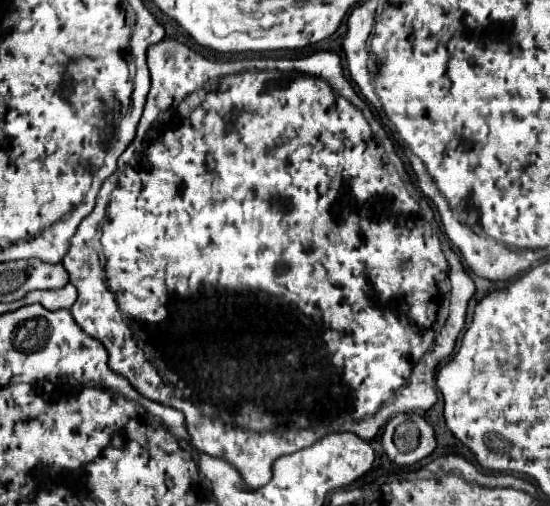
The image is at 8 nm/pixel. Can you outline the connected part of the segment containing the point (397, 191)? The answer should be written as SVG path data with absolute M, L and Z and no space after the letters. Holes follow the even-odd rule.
M164 39L164 41L160 41L160 43L156 43L156 45L152 45L152 47L150 47L150 49L148 49L148 67L150 67L150 75L152 75L152 87L150 87L150 93L148 93L148 99L146 99L146 107L144 107L144 115L142 115L142 119L140 119L140 125L138 125L138 133L136 133L136 139L134 139L134 141L132 141L132 145L130 145L130 147L128 147L128 149L126 149L126 151L124 151L124 153L122 153L122 155L120 155L120 159L118 159L118 171L122 171L122 169L124 169L124 167L126 167L126 163L128 163L128 159L130 159L130 157L132 157L132 155L134 155L134 153L136 153L136 151L140 151L140 149L142 149L142 151L140 151L140 153L136 153L136 155L134 155L134 157L132 157L132 161L130 161L130 163L128 163L128 167L126 167L126 169L124 169L124 175L120 175L120 183L118 183L118 173L116 173L116 175L112 175L112 177L108 177L108 181L106 181L106 183L104 183L104 185L102 185L102 189L100 189L100 193L98 193L98 199L96 199L96 207L94 207L94 211L92 211L92 213L90 213L90 215L88 215L88 217L86 217L86 219L84 219L84 221L82 221L82 223L80 223L80 227L78 227L78 231L76 231L76 235L74 235L74 237L72 237L72 239L70 239L70 249L68 249L68 253L66 253L66 257L64 257L64 259L62 259L62 265L64 265L64 269L66 269L66 271L68 271L68 275L70 275L70 283L72 283L72 285L74 285L74 287L76 287L76 289L78 289L78 299L76 299L76 303L74 303L74 305L72 305L72 309L70 309L70 311L72 311L72 317L74 317L74 319L76 319L76 323L78 323L78 325L80 325L80 327L82 327L82 329L84 329L84 331L86 331L86 333L88 333L88 335L92 335L92 337L94 337L94 339L98 339L98 341L100 341L100 343L104 343L104 347L106 347L106 351L108 351L108 365L109 365L109 367L110 367L110 368L111 368L111 369L112 369L112 370L113 370L113 371L115 371L115 372L116 372L116 373L118 373L118 374L120 374L120 375L122 375L122 376L124 376L124 377L125 377L125 378L126 378L126 379L127 379L127 380L128 380L128 381L129 381L129 382L130 382L130 385L132 385L132 387L134 387L134 389L136 389L136 391L138 391L138 393L140 393L140 395L144 395L144 397L146 397L146 399L150 399L150 401L156 401L156 403L160 403L160 405L166 405L166 407L174 407L174 409L178 409L178 411L182 411L182 413L184 413L184 417L186 417L186 431L188 431L188 435L190 435L190 443L192 443L192 445L194 445L194 447L196 447L196 449L198 449L198 451L202 451L202 453L208 453L208 455L212 455L212 457L218 457L218 459L224 459L224 461L228 461L228 463L230 463L230 465L232 465L232 467L236 467L236 471L238 471L238 473L240 473L240 475L242 475L242 479L244 479L244 483L246 483L246 485L248 485L248 487L250 487L250 489L258 489L258 487L262 487L262 485L266 485L266 483L268 483L268 481L270 481L270 477L272 477L272 463L274 463L274 461L276 461L276 459L278 459L278 457L282 457L282 455L288 455L288 453L294 453L294 451L298 451L298 449L304 449L304 447L310 447L310 445L312 445L312 443L314 443L314 441L316 441L316 439L318 439L318 437L322 437L322 429L312 429L312 427L324 427L324 429L328 429L328 431L336 431L336 429L338 429L338 427L340 427L340 425L342 425L342 427L340 427L340 431L352 431L352 433L356 433L356 435L358 435L358 437L362 437L362 439L372 439L372 437L374 437L374 435L376 435L376 433L378 433L378 429L380 429L380 427L382 427L382 425L384 425L384 423L386 423L386 421L388 421L388 419L390 419L390 417L394 417L394 415L396 415L396 413L398 413L398 411L416 411L416 409L430 409L430 407L432 407L432 405L434 405L434 403L436 403L436 399L438 399L438 395L436 395L436 379L434 379L434 371L436 371L436 367L438 367L438 363L440 363L440 361L442 361L442 359L446 359L446 357L448 357L448 355L450 355L450 353L452 353L452 351L454 351L454 349L455 349L455 345L456 345L456 339L458 339L458 335L460 335L460 331L462 331L462 329L464 329L464 323L466 323L466 309L468 309L468 303L469 303L469 301L470 301L470 297L472 297L472 296L473 296L473 295L474 295L474 281L473 281L473 280L472 280L472 279L470 279L470 277L468 277L468 273L466 273L466 271L464 271L464 266L463 266L463 264L462 264L462 262L461 262L461 259L460 259L460 257L459 257L459 255L458 255L458 254L457 254L457 253L456 253L456 252L455 252L455 251L454 251L454 250L453 250L453 249L452 249L452 248L451 248L451 247L443 247L443 243L442 243L442 241L440 241L440 237L438 237L438 233L436 233L436 229L434 229L434 227L432 227L432 223L426 223L426 224L424 224L424 222L427 222L427 221L425 221L425 220L424 220L424 217L422 217L422 211L420 211L420 205L418 205L418 201L414 201L414 199L412 199L412 197L410 197L410 193L408 193L408 191L406 191L406 187L404 187L404 181L402 181L402 177L400 177L400 175L398 175L398 173L396 173L396 167L394 167L394 165L392 165L392 163L390 163L390 161L388 161L388 159L386 159L386 155L384 155L384 149L382 149L382 145L380 145L380 143L378 143L378 141L376 141L376 137L374 137L374 133L372 133L372 129L370 129L370 125L368 125L368 121L366 121L366 119L364 119L364 113L362 113L362 111L360 111L360 109L358 109L358 107L356 107L356 105L354 105L354 103L352 103L352 101L350 101L350 99L348 99L348 95L354 95L354 93L352 93L352 91L354 91L354 89L352 89L352 87L350 87L350 83L348 83L348 81L346 81L346 77L344 77L344 71L342 71L342 63L340 63L340 57L338 57L338 55L336 55L336 53L334 53L334 52L329 52L329 51L322 51L322 52L317 52L317 53L314 53L314 54L312 54L312 55L309 55L309 56L307 56L307 57L303 57L303 58L297 58L297 59L286 59L286 58L279 58L279 59L269 59L269 58L267 58L267 57L266 57L266 55L261 55L261 54L258 54L258 53L256 53L256 52L244 52L244 53L242 53L242 55L241 55L241 56L240 56L240 55L239 55L239 56L238 56L238 55L233 55L233 54L231 54L231 53L227 53L227 54L225 54L225 55L226 55L226 58L225 58L225 60L224 60L224 61L223 61L223 62L222 62L222 61L219 61L219 60L215 60L215 59L207 59L207 58L206 58L206 57L204 57L204 56L202 56L202 55L201 55L201 54L200 54L200 53L199 53L199 52L197 52L197 51L194 51L194 50L193 50L193 49L192 49L192 48L190 48L190 47L186 47L186 45L182 45L182 43L178 43L178 41L174 41L174 39ZM103 225L104 225L104 233L102 233L102 245L104 245L104 255L106 255L106 279L108 279L108 285L110 285L110 287L108 287L108 285L106 285L106 281L104 281L104 267L100 267L100 259L96 259L96 251L92 251L92 247L90 247L90 245L88 245L88 243L100 243L100 237L101 237L101 235L98 235L98 234L100 234L100 233L101 233L101 229L102 229L102 226L103 226ZM148 355L152 355L152 359L156 359L156 363L154 363L154 365L156 365L156 369L158 369L158 371L160 371L160 373L162 373L162 377L164 377L164 371L174 371L174 373L176 373L176 375L178 375L178 377L182 377L182 379L186 379L186 381L190 381L190 383L192 383L192 401L194 401L194 403L196 403L196 405L198 405L198 407L200 407L200 409L202 409L202 411L204 411L204 415L200 415L200 409L198 409L198 407L196 407L196 405L194 405L194 403L192 403L192 401L188 401L188 399L184 399L184 397L178 397L178 395L174 395L174 387L172 387L172 385L168 385L168 383L164 383L164 381L162 381L162 377L160 377L160 375L158 375L158 371L156 371L156 369L154 369L154 365L152 365L152 363L150 363L150 361L148 361L148 359L146 359L146 357L148 357ZM264 411L266 411L266 413L270 413L270 415L272 415L272 417L274 417L274 423L278 423L278 425L276 425L276 429L274 429L274 431L282 431L282 429L300 429L300 431L284 431L284 433L274 433L274 431L262 431L262 433L258 433L258 431L248 431L248 429L256 429L256 427L258 427L258 429L264 429Z

